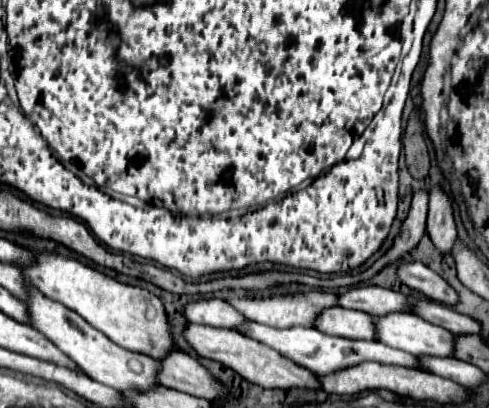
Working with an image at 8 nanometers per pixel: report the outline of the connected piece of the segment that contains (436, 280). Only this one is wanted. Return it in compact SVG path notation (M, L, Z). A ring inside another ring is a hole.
M407 262L399 266L399 278L403 284L407 284L413 290L423 292L435 302L455 306L459 302L459 294L431 268L419 264L419 262Z

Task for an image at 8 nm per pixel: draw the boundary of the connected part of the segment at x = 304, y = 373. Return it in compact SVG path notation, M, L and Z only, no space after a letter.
M189 324L183 336L197 350L199 356L221 362L223 366L241 374L251 384L259 384L263 388L283 388L283 390L291 390L291 388L319 390L321 388L315 372L311 372L309 368L299 366L293 360L281 356L279 352L275 352L267 344L251 340L239 332L225 330L225 328L213 328L213 326L201 326L201 324Z

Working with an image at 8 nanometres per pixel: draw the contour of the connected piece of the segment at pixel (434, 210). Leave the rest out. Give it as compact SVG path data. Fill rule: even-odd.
M439 186L431 188L429 192L427 234L441 254L451 254L453 244L457 240L457 228L453 222L451 200Z

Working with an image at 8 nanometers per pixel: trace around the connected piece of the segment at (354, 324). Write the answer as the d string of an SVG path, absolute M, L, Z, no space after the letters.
M339 306L325 310L317 318L315 328L331 336L347 336L355 340L377 340L375 318L371 314L365 314L359 310L347 310Z

